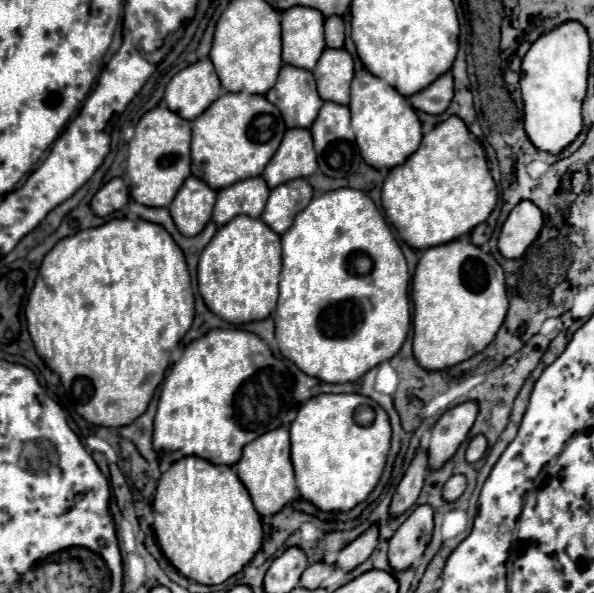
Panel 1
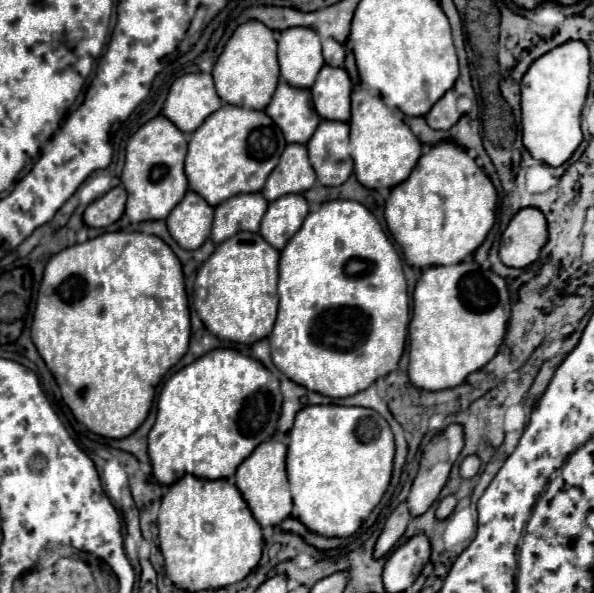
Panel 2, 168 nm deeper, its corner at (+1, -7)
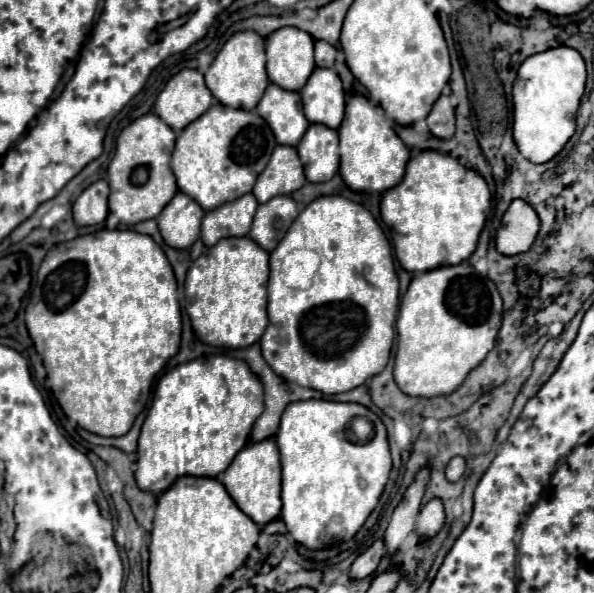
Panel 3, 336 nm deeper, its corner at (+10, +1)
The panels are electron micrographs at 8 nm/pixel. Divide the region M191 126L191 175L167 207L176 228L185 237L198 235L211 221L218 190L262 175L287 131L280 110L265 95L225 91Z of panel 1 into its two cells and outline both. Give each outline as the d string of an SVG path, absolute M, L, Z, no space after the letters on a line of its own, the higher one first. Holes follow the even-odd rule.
M225 91L191 122L191 126L191 174L205 181L216 191L237 181L261 176L268 161L280 146L284 132L287 131L280 110L268 101L265 95Z
M191 174L167 209L178 231L185 237L194 237L211 221L216 200L217 191Z

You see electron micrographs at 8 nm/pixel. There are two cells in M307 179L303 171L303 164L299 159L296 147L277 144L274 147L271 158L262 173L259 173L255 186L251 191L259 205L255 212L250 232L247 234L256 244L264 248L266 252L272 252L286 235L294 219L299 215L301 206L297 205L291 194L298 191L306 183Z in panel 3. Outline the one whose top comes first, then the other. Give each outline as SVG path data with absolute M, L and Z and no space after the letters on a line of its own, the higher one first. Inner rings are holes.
M277 144L262 173L259 173L251 191L259 204L274 196L291 195L306 183L303 164L296 147Z
M291 195L274 196L258 205L247 235L266 252L272 252L298 217L300 208Z

